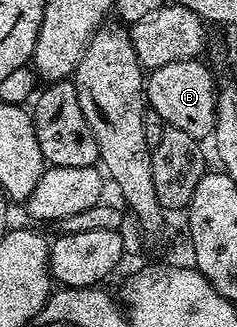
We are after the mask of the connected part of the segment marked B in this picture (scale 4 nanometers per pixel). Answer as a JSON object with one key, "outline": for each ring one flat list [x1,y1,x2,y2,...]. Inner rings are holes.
{"outline":[[200,58,184,59,183,61,171,61,162,67,152,68,148,72,145,81,145,101,148,110,159,113,159,117,166,125,175,129,183,129,183,133,187,133,192,139,201,141,212,136,213,122,215,121,217,109,217,88,213,83,213,75,207,68,201,64]]}

